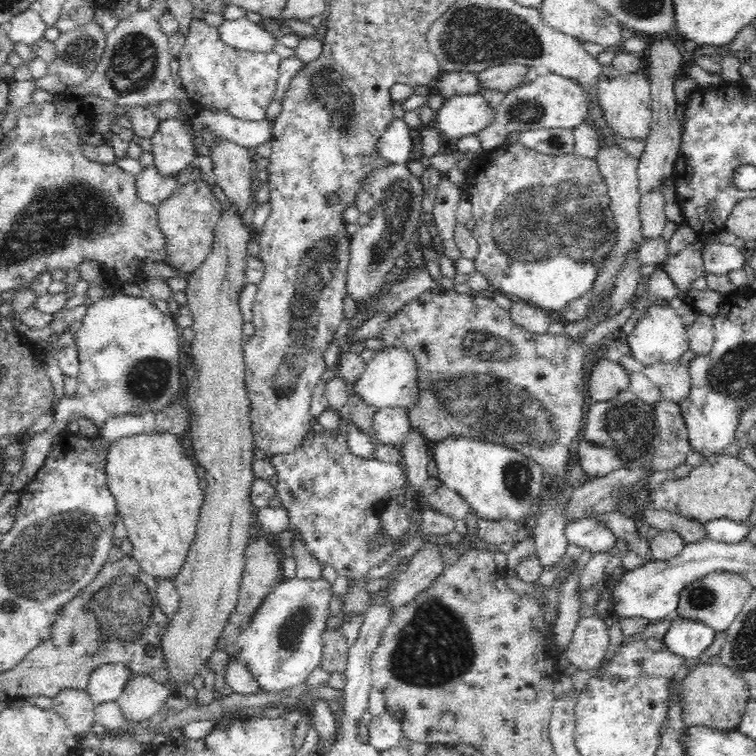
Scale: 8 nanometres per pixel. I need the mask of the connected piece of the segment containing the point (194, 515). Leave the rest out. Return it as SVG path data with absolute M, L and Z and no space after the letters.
M165 433L155 438L144 434L121 438L112 446L106 467L120 518L133 544L132 557L144 573L156 580L176 580L197 538L205 500L196 464L184 452L179 438Z

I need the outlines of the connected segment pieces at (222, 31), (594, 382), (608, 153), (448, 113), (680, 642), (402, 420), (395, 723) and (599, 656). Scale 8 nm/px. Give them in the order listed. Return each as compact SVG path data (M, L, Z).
M247 17L239 20L224 20L217 29L220 40L238 50L268 53L277 40L260 24L255 24Z
M600 359L594 366L589 382L589 394L593 402L605 402L616 398L631 388L631 373L614 360Z
M608 146L604 150L600 150L597 156L597 162L608 185L608 193L610 193L610 207L614 209L614 219L616 219L616 235L618 235L618 242L614 246L614 250L610 252L610 256L606 258L598 278L596 278L596 284L594 284L594 290L603 295L606 291L610 291L613 288L613 280L615 274L618 272L619 264L623 259L623 254L629 249L629 246L633 243L634 239L639 238L641 230L641 218L640 218L640 201L642 191L640 191L640 177L638 177L639 160L632 158L630 154L615 146Z
M483 93L447 97L436 114L439 131L451 140L477 135L492 128L496 120L498 109Z
M678 617L668 632L668 649L686 658L698 658L712 646L716 634L712 625L700 619Z
M385 407L374 415L371 424L371 434L374 441L399 446L412 426L408 411Z
M388 712L372 718L368 725L369 742L381 751L390 750L400 746L404 738L402 723Z
M594 615L579 620L570 644L559 653L562 663L591 672L602 664L608 646L609 618Z

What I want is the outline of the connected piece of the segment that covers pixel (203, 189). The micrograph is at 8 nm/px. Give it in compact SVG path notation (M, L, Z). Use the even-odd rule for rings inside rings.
M195 177L184 185L180 184L174 191L174 194L157 207L158 226L163 236L164 261L176 270L178 274L184 274L184 276L191 275L207 257L207 254L211 251L214 225L220 211L221 205L210 190L210 183L202 182Z

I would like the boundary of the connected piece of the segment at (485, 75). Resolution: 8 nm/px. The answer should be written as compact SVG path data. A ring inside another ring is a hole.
M526 63L492 66L480 73L480 79L484 81L484 90L500 89L510 91L524 84L530 70L532 68Z

